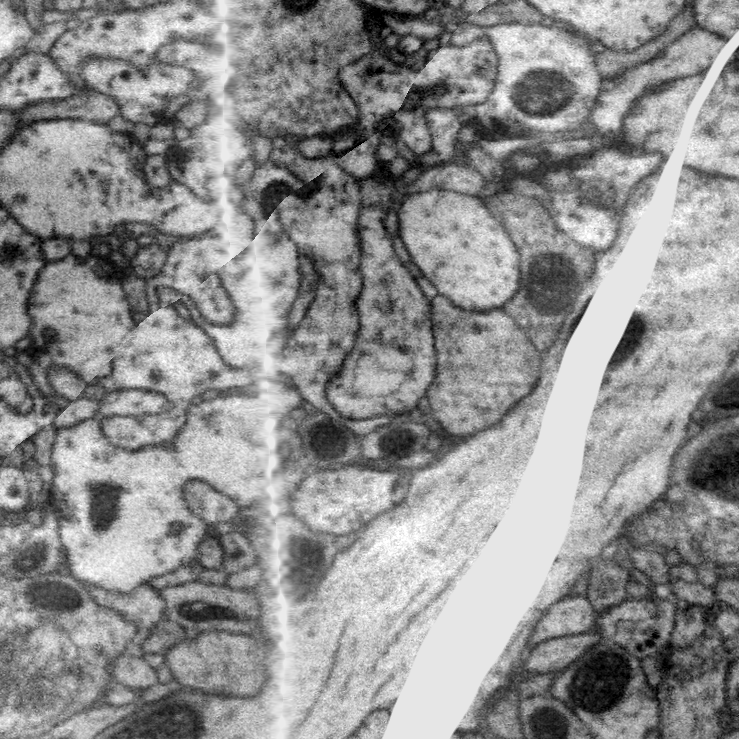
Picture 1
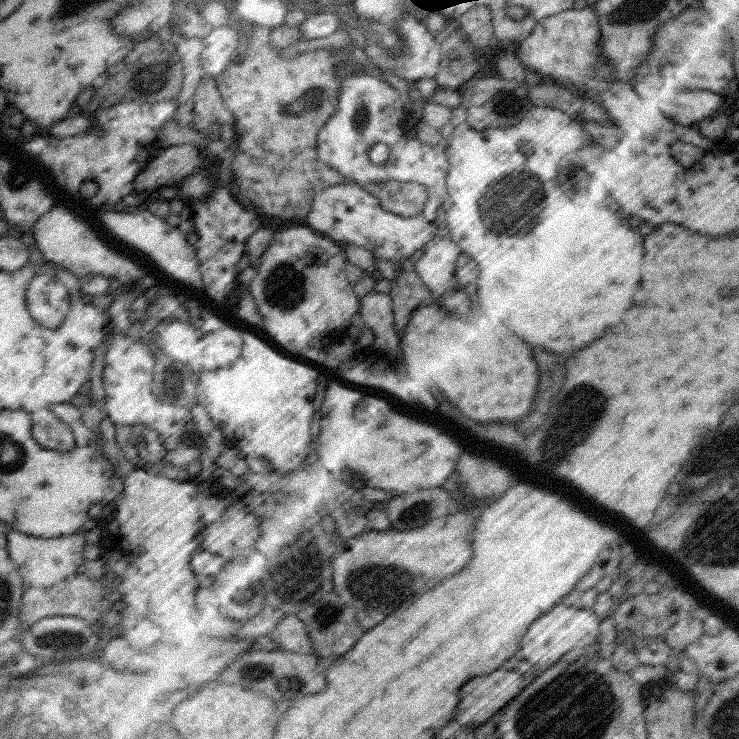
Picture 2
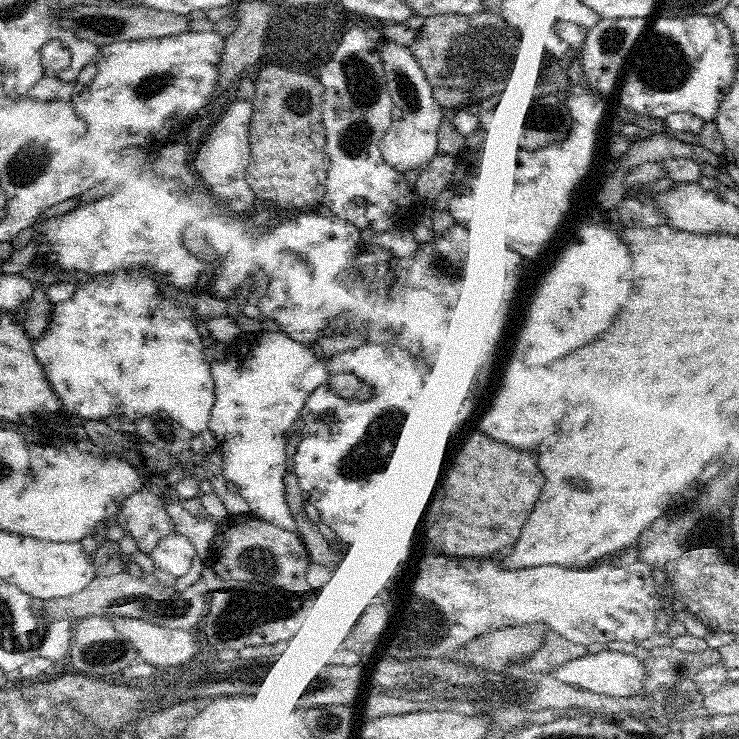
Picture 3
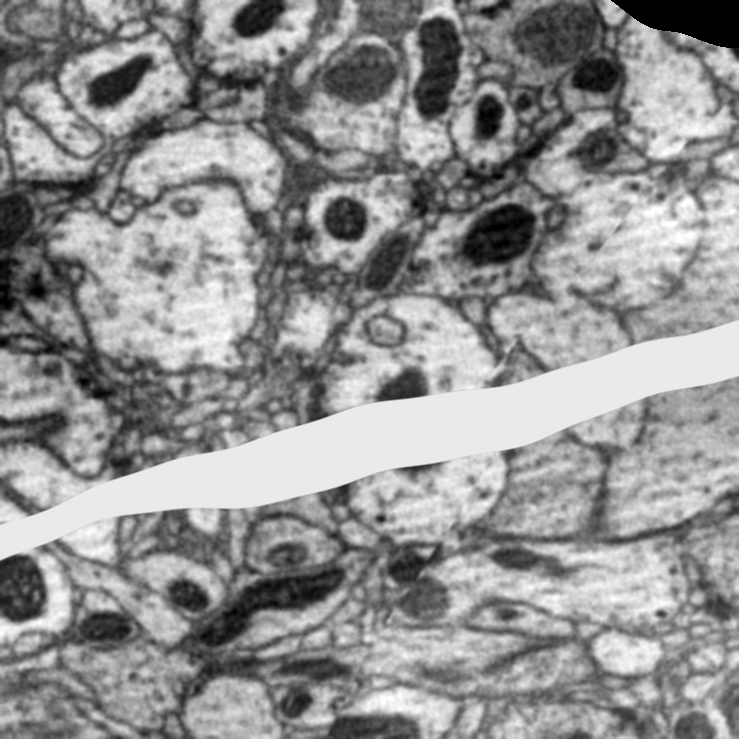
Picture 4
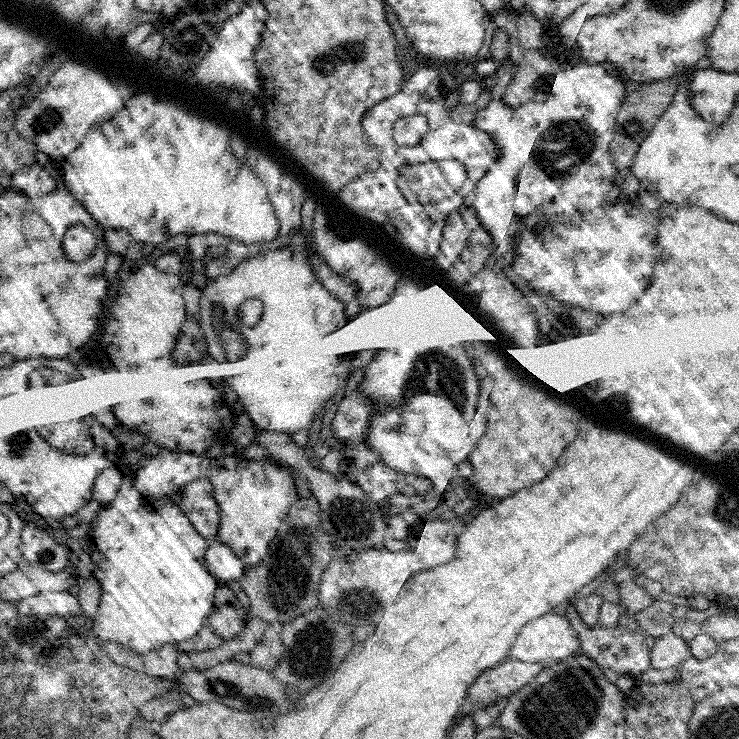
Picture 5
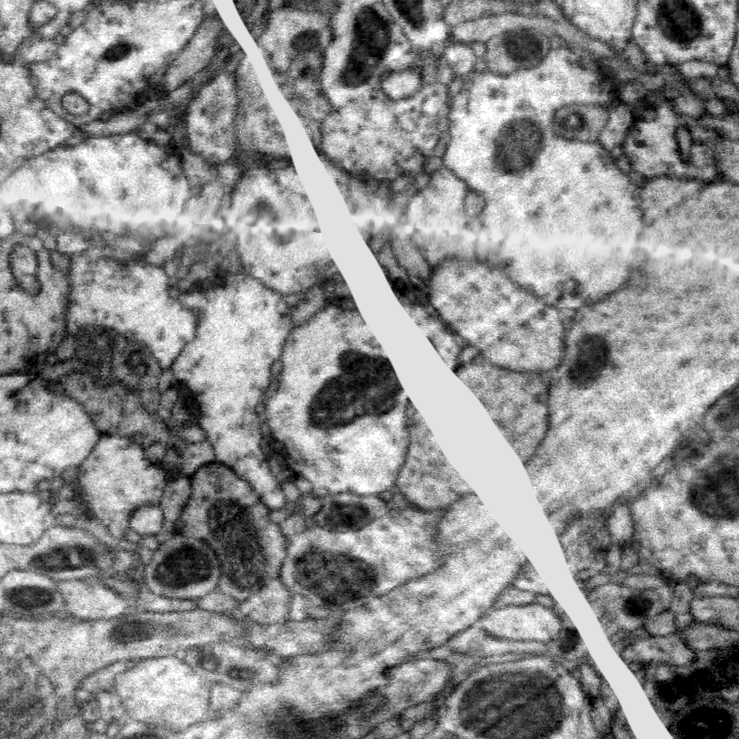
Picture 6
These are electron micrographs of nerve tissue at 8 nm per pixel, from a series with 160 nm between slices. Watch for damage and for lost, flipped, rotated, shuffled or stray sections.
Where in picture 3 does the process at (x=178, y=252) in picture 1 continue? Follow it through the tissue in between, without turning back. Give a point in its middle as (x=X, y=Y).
(x=261, y=391)

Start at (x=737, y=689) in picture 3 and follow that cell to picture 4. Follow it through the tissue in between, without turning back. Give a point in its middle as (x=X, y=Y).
(x=699, y=685)

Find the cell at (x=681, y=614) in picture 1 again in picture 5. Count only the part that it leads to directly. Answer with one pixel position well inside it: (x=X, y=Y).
(x=669, y=652)

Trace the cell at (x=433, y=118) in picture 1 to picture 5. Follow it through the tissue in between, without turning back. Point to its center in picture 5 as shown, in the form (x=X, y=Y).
(x=455, y=238)

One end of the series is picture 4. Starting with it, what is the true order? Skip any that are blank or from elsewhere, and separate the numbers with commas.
4, 3, 6, 2, 5, 1

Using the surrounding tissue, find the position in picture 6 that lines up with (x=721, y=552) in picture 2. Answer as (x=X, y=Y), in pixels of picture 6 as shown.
(x=723, y=506)

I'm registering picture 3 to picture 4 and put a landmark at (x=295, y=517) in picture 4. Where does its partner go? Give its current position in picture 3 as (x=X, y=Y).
(x=252, y=522)

